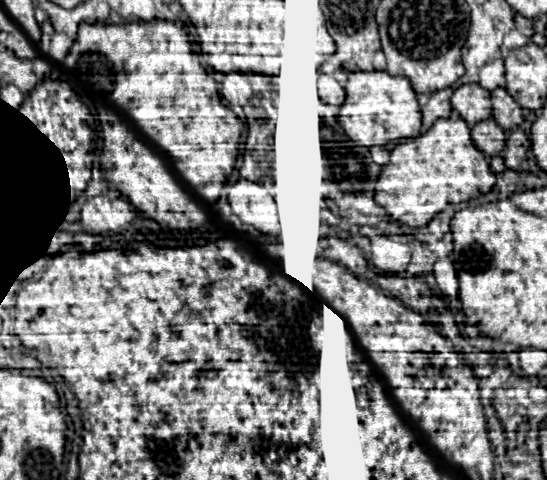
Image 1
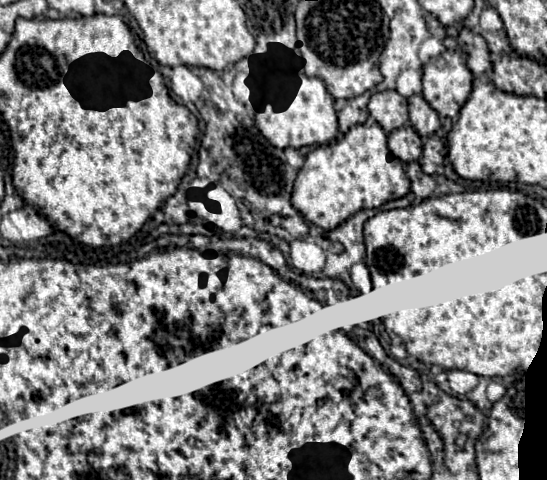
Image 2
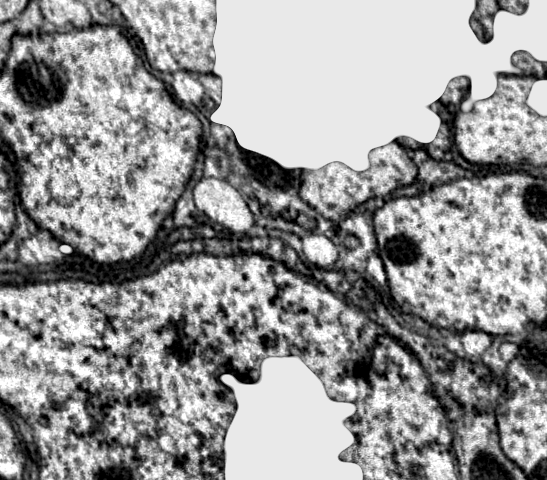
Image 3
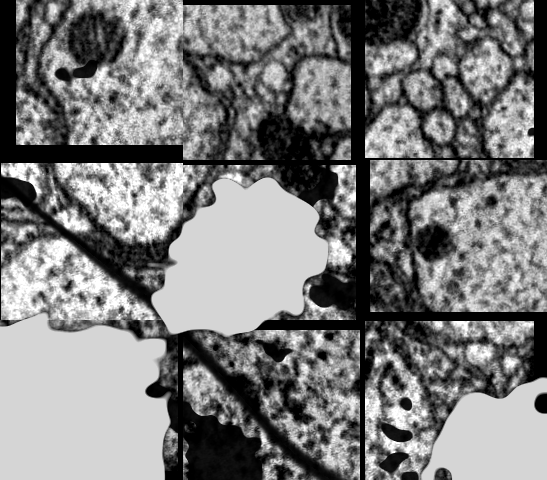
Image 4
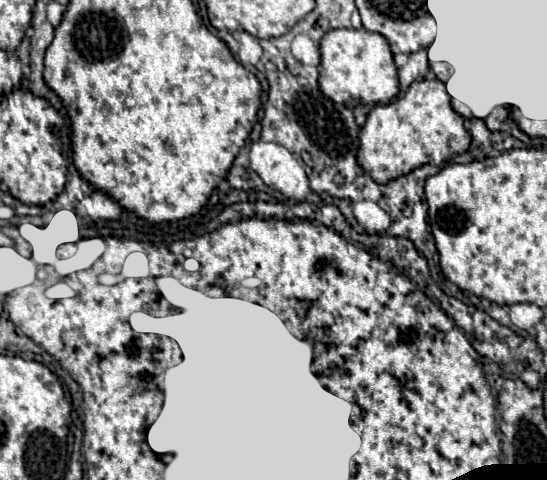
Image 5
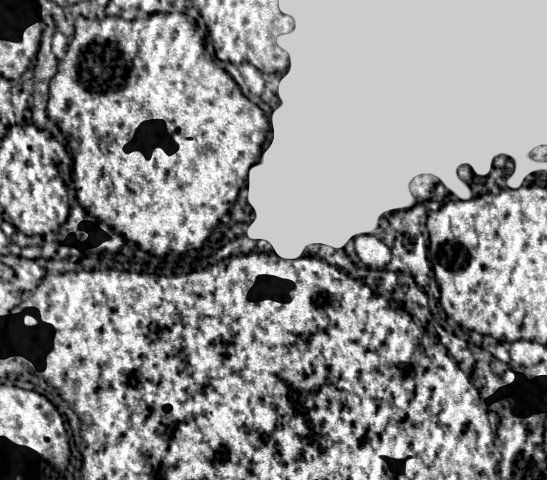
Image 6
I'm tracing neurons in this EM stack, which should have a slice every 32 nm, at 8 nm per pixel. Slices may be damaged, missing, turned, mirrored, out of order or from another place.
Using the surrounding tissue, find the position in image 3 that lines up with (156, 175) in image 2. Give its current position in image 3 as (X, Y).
(163, 180)

